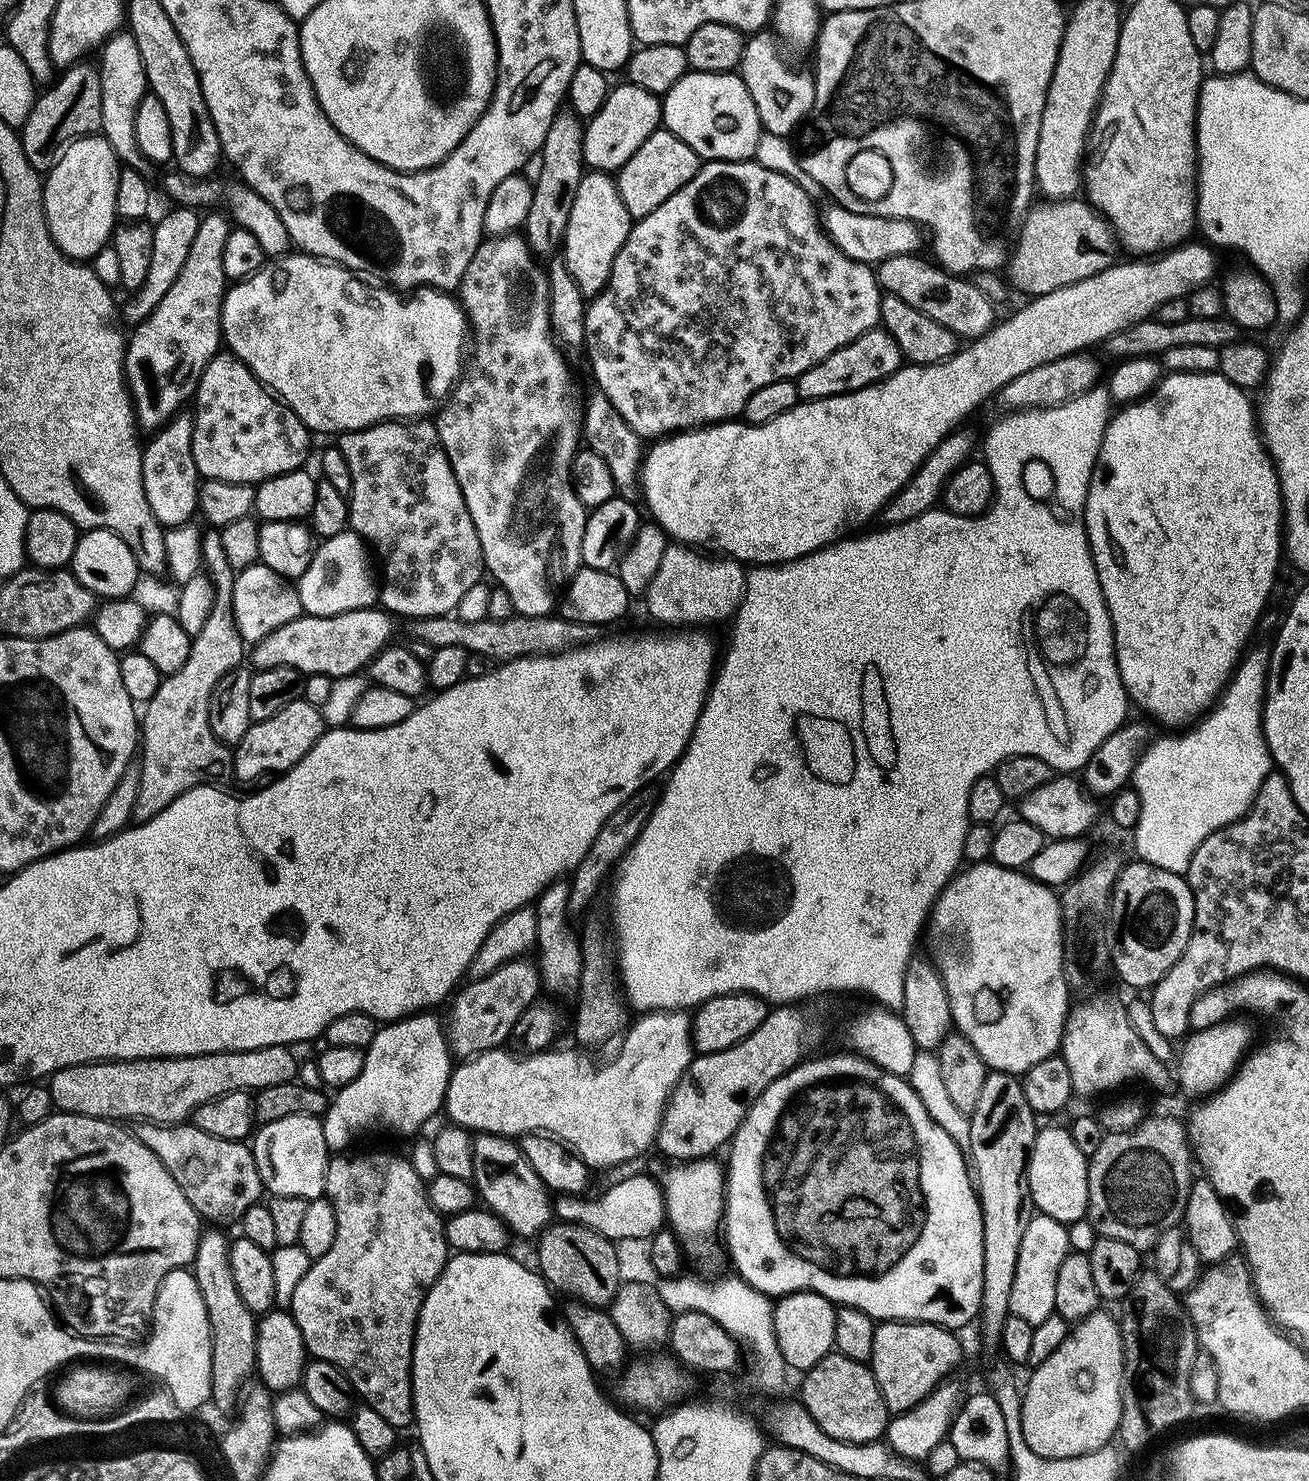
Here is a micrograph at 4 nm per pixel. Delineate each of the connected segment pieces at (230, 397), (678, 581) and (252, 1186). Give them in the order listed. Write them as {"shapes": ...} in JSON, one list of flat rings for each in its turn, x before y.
{"shapes":[[[217,352,206,370,202,370,195,404,192,449,196,468,204,480,255,486,261,480,305,467,310,429,231,352]],[[672,542,666,554,662,554,662,563,644,591,642,603,660,623,657,625,708,626,704,624,716,624,719,620,735,617,736,609,744,600,745,579,746,568,741,561,705,554,695,547]],[[139,1121,132,1133,166,1166,187,1201,205,1221,216,1222,218,1226,233,1225,250,1206,261,1201,264,1194,261,1176,245,1141,214,1137,191,1122,164,1125]]]}

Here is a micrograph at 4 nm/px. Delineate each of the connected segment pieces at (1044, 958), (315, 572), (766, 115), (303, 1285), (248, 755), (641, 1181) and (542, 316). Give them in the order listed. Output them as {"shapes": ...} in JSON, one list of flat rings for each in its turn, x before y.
{"shapes":[[[991,862,969,863,963,870,957,872,949,884,941,890,926,921,926,940,927,936,929,952,927,955,936,965,942,982,946,986,955,1031,961,1032,970,1042,970,1046,974,1046,974,1050,978,1050,978,1054,989,1069,997,1072,1023,1074,1032,1066,1036,1066,1038,1062,1057,1055,1061,1051,1064,1024,1068,1021,1070,989,1068,978,1064,975,1064,923,1060,917,1060,898,1051,887,1014,868,1003,868]],[[351,530,334,534,329,540,320,540,310,566,306,566,300,575,298,591,301,609,310,616,337,616,350,610,373,607,378,600,378,576,370,559,369,545]],[[761,30,749,35,744,41,738,75,746,90,750,90,750,99,754,102,754,110,758,110,761,129,788,138,792,131,795,133,811,117,816,81,809,73,807,76,791,68,783,51,781,41,771,31]],[[364,1152,351,1160,348,1154,336,1154,329,1159,326,1170,326,1182,324,1183,324,1196,334,1206,334,1219,338,1221,338,1231,334,1233,334,1242,330,1245,327,1254,322,1258,313,1260,310,1270,298,1287,294,1289,294,1298,290,1309,294,1322,298,1322,298,1330,302,1330,304,1347,315,1359,325,1360,333,1364,338,1370,344,1372,344,1377,352,1384,352,1391,363,1403,370,1405,390,1426,397,1430,404,1430,404,1427,413,1423,416,1407,412,1401,412,1347,416,1341,416,1323,420,1321,420,1311,428,1291,436,1283,436,1279,443,1272,445,1264,450,1259,450,1249,444,1237,444,1220,442,1216,432,1208,428,1200,428,1189,426,1181,415,1173,407,1155,395,1156,392,1152]],[[301,698,290,702,290,706,282,706,278,714,252,723,244,737,234,745,232,770,235,779,256,780,267,772,287,772,302,758,306,758,306,754,310,754,314,742,318,742,318,738,322,738,325,731,326,725,321,709,310,706,310,702]],[[644,1174,628,1176,612,1185,604,1194,592,1200,587,1196,557,1195,553,1199,553,1215,561,1223,580,1224,613,1242,620,1239,651,1239,665,1227,667,1208,661,1183]],[[509,234,506,236,498,236,495,238,488,238,481,242,476,248,474,258,470,258,470,266,466,266,466,274,462,274,462,282,458,289,458,299,460,301,461,308,464,309,464,314,468,318,468,326,470,329,470,359,467,361,466,367,463,369,462,375,457,380,456,385,452,387,452,391,449,392,447,400,441,403,438,411,434,416,434,423,438,430,438,438,442,442,442,446,446,450,448,455,448,461,450,466,454,470,454,474,458,478,458,486,462,490,462,498,466,502,466,510,470,510,470,518,474,522,474,530,478,530,478,542,482,546,482,554,484,555,484,566,487,575,492,575,496,579,495,583,502,589,506,590,506,594,510,594,510,602,514,602,514,613,518,616,550,616,554,612,554,600,552,604,552,591,554,591,553,585,548,578,548,563,550,562,550,556,552,549,556,547,557,542,563,542,563,538,567,537,564,542,566,545,570,545,572,539,582,537,582,530,586,530,586,522,588,521,589,509,585,508,584,503,578,498,576,489,572,483,572,462,576,459,576,453,582,444,582,404,579,400,576,401,576,396,572,393,572,372,568,369,568,364,564,361,565,353,562,351,561,345,557,343,556,337,552,333,551,326,551,294,548,291,548,278,543,267,540,268,535,264,537,261,534,259,534,253,528,246,528,241,524,239,520,234]]]}

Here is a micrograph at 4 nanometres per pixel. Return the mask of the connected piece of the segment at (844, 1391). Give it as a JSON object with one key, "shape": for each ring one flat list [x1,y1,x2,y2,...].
{"shape":[[833,1350,822,1362,803,1373,801,1380,804,1381,800,1384,798,1399,830,1438,861,1444,881,1439,887,1433,890,1413,868,1364,854,1362,854,1358,846,1358]]}

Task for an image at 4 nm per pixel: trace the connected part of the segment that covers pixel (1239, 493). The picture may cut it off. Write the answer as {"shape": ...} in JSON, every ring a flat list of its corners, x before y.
{"shape":[[1219,371,1207,372,1206,374,1168,372,1167,374,1161,375,1157,379,1156,387,1148,395,1141,396,1139,400,1134,400,1130,404,1123,405,1119,409,1120,413,1117,416,1115,413,1109,419,1106,430,1104,431,1104,437,1102,438,1100,453,1096,459,1096,469,1092,471,1090,486,1086,494,1084,525,1086,526,1086,534,1088,535,1088,545,1094,558,1094,566,1098,570,1098,582,1102,586,1104,607,1110,614,1112,633,1114,634,1114,642,1116,643,1116,661,1118,662,1118,670,1122,678,1122,686,1128,691,1129,701,1135,707,1137,704,1146,715,1153,716,1160,724,1165,724,1168,727,1165,729,1168,730,1180,730,1185,726,1191,725,1197,718,1203,717,1208,709,1216,703,1220,693,1224,691,1225,684,1228,683,1232,673,1236,671,1236,665,1240,663,1246,649,1249,647,1248,639,1251,638,1252,631,1255,630,1256,623,1259,622,1260,615,1263,614,1264,607,1267,606,1268,599,1272,596,1272,587,1276,584,1276,571,1280,568,1280,560,1282,564,1282,537,1284,535,1284,513,1286,511,1284,496,1280,493,1282,481,1279,474,1276,473,1276,465,1272,457,1269,456,1268,449,1264,446,1264,438,1260,435,1260,429,1258,427,1258,412,1254,407,1253,401,1252,404,1248,401,1248,396,1249,393,1245,389,1234,386,1234,382,1230,382,1225,376,1221,376]]}

